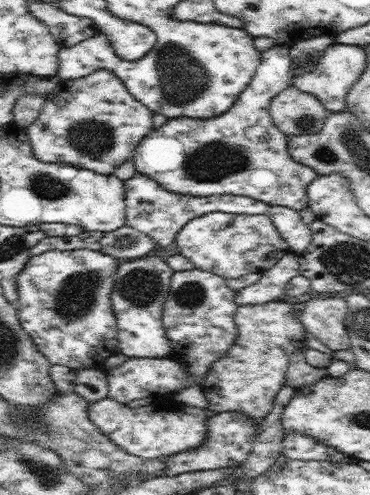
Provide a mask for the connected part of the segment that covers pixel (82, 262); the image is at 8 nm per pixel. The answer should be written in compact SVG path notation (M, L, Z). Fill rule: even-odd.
M47 250L32 255L17 276L19 299L16 302L20 325L32 337L38 350L51 364L64 365L72 370L102 367L105 360L119 352L118 325L111 301L114 277L119 260L97 250Z

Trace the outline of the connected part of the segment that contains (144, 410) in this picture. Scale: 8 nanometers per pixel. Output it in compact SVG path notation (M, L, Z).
M106 397L89 403L88 410L92 422L120 448L134 456L162 460L171 454L199 447L205 441L206 421L211 414L204 408L174 400L163 401L159 398L147 406L130 408L124 403Z

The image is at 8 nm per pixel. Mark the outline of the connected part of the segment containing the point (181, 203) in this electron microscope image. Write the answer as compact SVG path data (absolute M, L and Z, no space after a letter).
M137 172L129 180L124 181L126 189L126 225L147 234L157 245L168 246L176 240L182 227L192 218L208 213L228 212L232 214L267 214L269 204L255 198L234 195L212 195L209 197L193 197L166 190L148 176Z

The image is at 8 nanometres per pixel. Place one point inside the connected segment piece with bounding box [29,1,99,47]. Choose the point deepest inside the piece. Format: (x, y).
(68, 30)

